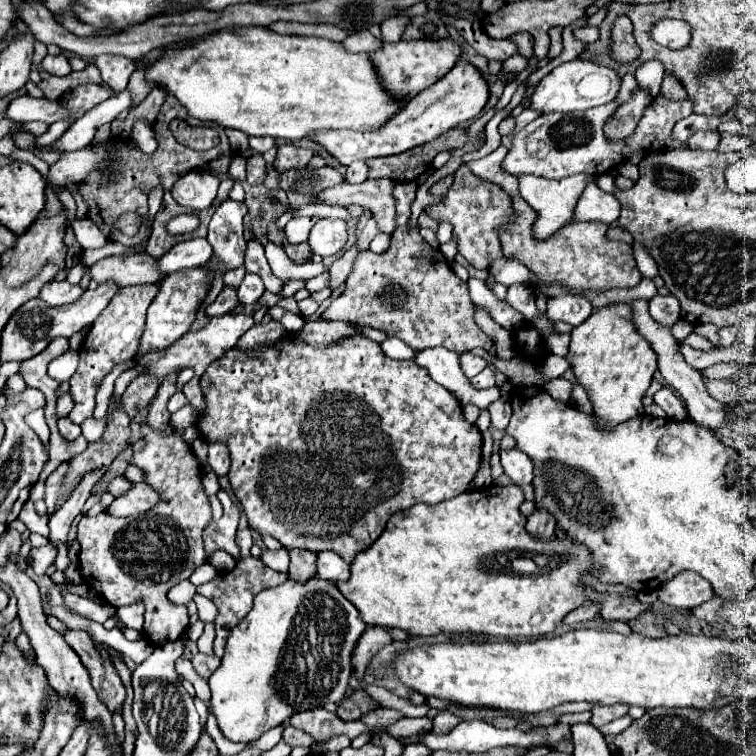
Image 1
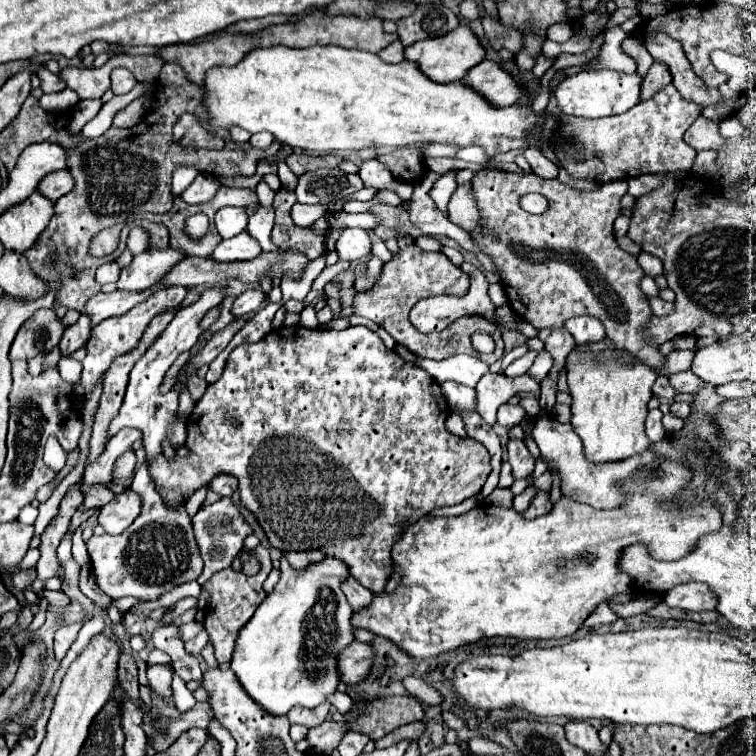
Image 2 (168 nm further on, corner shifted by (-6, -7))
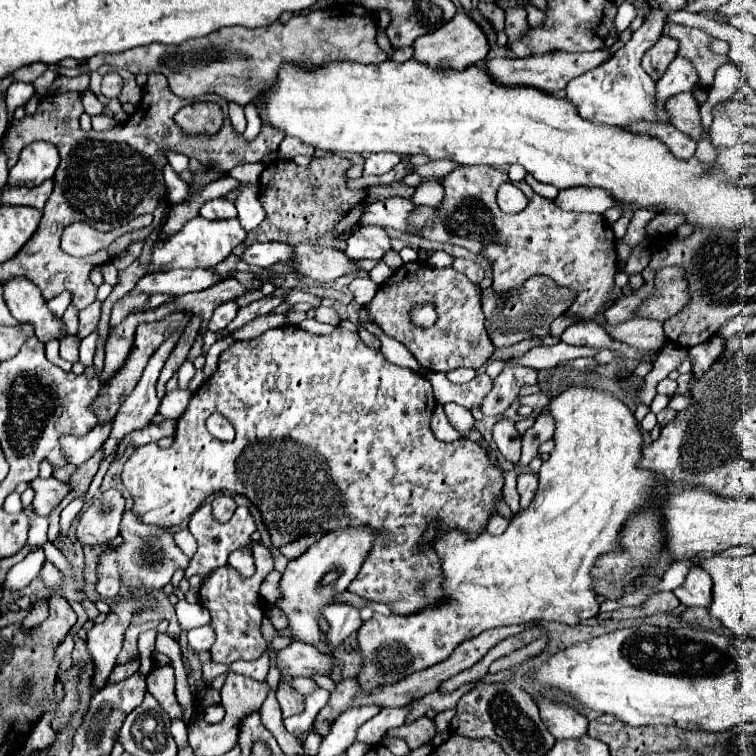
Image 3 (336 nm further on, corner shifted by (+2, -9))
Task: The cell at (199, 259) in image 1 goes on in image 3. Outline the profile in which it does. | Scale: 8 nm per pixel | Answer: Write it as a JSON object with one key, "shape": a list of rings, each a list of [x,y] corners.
{"shape":[[[253,243],[245,247],[241,259],[249,265],[257,267],[269,267],[273,263],[289,261],[291,259],[291,245],[285,243]]]}

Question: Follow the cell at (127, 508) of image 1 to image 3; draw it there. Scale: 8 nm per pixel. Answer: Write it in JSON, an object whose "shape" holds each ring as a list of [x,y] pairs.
{"shape":[[[109,489],[101,499],[83,509],[77,537],[87,545],[101,545],[119,535],[119,523],[125,509],[125,497],[117,489]]]}

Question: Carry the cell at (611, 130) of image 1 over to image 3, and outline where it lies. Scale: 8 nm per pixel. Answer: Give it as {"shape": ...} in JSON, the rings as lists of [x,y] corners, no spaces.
{"shape":[[[661,35],[659,43],[655,43],[655,45],[647,51],[647,55],[643,57],[643,63],[641,63],[641,65],[643,65],[645,73],[647,73],[653,81],[657,81],[657,79],[667,71],[667,67],[671,65],[671,61],[675,59],[675,53],[677,53],[677,41],[671,39],[671,37]]]}

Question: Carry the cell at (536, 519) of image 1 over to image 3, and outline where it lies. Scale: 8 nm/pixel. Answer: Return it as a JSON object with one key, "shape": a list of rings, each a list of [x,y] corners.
{"shape":[[[521,473],[519,479],[517,479],[517,491],[521,495],[521,509],[527,509],[529,503],[533,501],[535,493],[537,493],[537,485],[539,485],[539,479],[531,473]]]}

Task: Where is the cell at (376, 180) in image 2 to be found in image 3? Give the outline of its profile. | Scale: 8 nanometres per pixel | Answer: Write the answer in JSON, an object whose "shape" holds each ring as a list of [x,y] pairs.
{"shape":[[[375,153],[369,155],[365,159],[365,167],[363,167],[363,175],[383,175],[387,171],[391,171],[395,165],[399,163],[399,155],[395,153]]]}

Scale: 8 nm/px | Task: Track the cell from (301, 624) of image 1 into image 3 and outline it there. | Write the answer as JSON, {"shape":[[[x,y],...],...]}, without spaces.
{"shape":[[[341,529],[335,533],[325,533],[321,541],[311,545],[305,555],[289,561],[285,573],[279,581],[281,599],[275,603],[281,613],[287,617],[287,627],[281,629],[281,635],[287,635],[291,641],[301,641],[307,645],[321,645],[321,619],[323,609],[335,603],[335,597],[347,589],[355,579],[363,557],[367,557],[373,543],[373,533],[369,529]]]}

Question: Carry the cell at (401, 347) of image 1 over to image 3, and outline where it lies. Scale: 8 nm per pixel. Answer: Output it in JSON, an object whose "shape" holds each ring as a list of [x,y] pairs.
{"shape":[[[459,367],[459,369],[451,369],[445,373],[445,377],[451,383],[467,383],[475,377],[475,369],[467,369],[467,367]]]}

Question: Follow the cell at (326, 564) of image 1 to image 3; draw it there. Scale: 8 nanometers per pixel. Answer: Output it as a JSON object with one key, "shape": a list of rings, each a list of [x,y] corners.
{"shape":[[[335,603],[335,605],[327,607],[325,619],[329,621],[331,631],[329,631],[329,635],[325,639],[327,639],[329,647],[331,647],[331,653],[343,643],[345,637],[359,631],[359,627],[363,625],[359,611],[361,611],[359,607],[349,605],[349,603]]]}

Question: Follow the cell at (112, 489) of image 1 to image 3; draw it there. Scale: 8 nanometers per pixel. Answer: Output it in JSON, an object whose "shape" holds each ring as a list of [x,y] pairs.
{"shape":[[[37,477],[35,481],[31,481],[31,487],[35,489],[33,507],[43,517],[47,517],[61,503],[61,499],[71,491],[71,485],[61,483],[55,477],[49,477],[49,479]]]}

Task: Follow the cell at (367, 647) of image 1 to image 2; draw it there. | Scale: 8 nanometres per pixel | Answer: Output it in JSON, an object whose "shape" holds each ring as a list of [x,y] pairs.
{"shape":[[[353,641],[351,645],[347,645],[347,649],[343,649],[343,653],[339,653],[341,681],[347,685],[355,685],[355,683],[363,681],[367,677],[367,673],[371,671],[373,657],[375,657],[375,653],[371,651],[369,643]]]}

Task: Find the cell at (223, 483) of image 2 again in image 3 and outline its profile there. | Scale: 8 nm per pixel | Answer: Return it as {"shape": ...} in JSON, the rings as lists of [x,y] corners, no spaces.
{"shape":[[[217,495],[217,497],[211,501],[211,505],[213,505],[213,515],[215,515],[215,519],[217,519],[219,523],[231,519],[233,511],[237,509],[237,505],[235,505],[235,501],[233,501],[231,495]]]}

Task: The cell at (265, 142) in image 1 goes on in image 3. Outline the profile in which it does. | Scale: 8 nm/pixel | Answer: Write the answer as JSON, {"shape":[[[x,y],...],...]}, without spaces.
{"shape":[[[253,103],[245,105],[244,108],[245,115],[247,115],[247,129],[245,129],[243,137],[245,137],[245,139],[255,139],[255,137],[261,133],[261,119],[259,119]]]}

